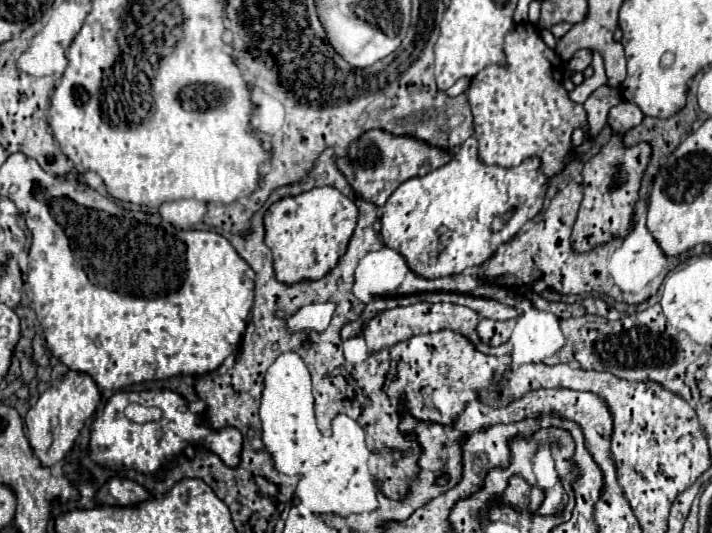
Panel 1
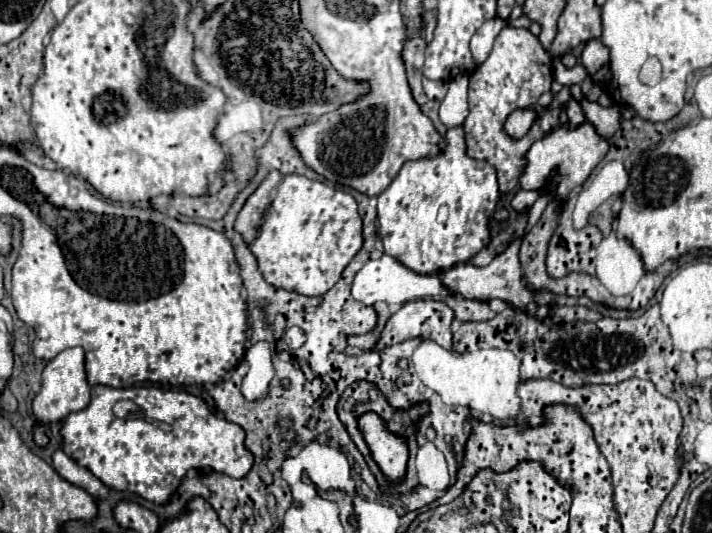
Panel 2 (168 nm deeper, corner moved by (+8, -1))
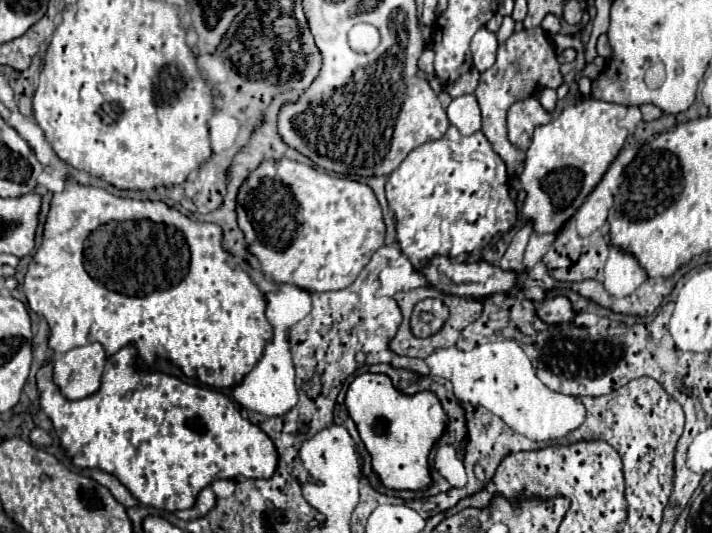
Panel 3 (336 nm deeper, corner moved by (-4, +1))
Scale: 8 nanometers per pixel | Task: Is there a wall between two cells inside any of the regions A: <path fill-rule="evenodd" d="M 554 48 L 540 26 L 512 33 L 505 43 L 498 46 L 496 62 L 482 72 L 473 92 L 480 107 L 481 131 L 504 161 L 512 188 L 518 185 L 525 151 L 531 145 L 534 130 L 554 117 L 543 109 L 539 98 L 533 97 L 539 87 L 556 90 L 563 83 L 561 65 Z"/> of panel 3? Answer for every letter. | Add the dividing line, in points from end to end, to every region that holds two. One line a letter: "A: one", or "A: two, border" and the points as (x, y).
A: two, border (532, 97), (527, 96), (516, 100), (506, 112), (507, 138), (524, 151)

